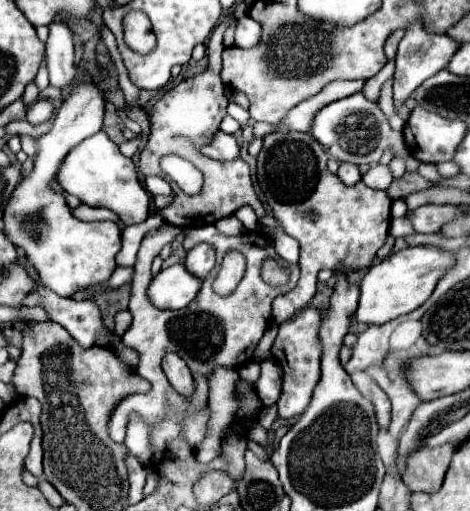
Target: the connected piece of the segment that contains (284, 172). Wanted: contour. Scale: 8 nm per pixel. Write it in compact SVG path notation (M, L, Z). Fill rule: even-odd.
M288 131L264 137L258 183L274 217L282 223L284 231L300 243L300 281L290 293L272 301L272 317L278 325L308 307L316 293L318 271L336 271L338 267L352 271L354 267L370 267L390 229L392 199L388 193L372 189L362 181L346 187L328 171L326 161L326 149L310 133Z

